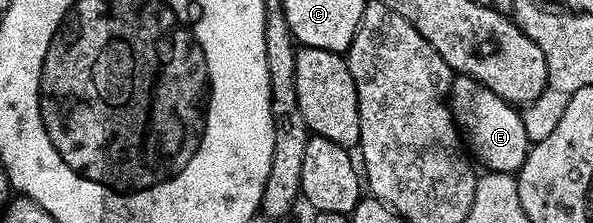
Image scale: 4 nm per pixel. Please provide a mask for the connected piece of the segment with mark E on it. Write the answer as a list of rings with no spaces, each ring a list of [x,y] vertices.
[[[458,75],[451,82],[448,106],[469,152],[486,164],[487,170],[513,174],[522,167],[532,144],[524,129],[521,112],[513,104],[504,102],[475,79]]]

